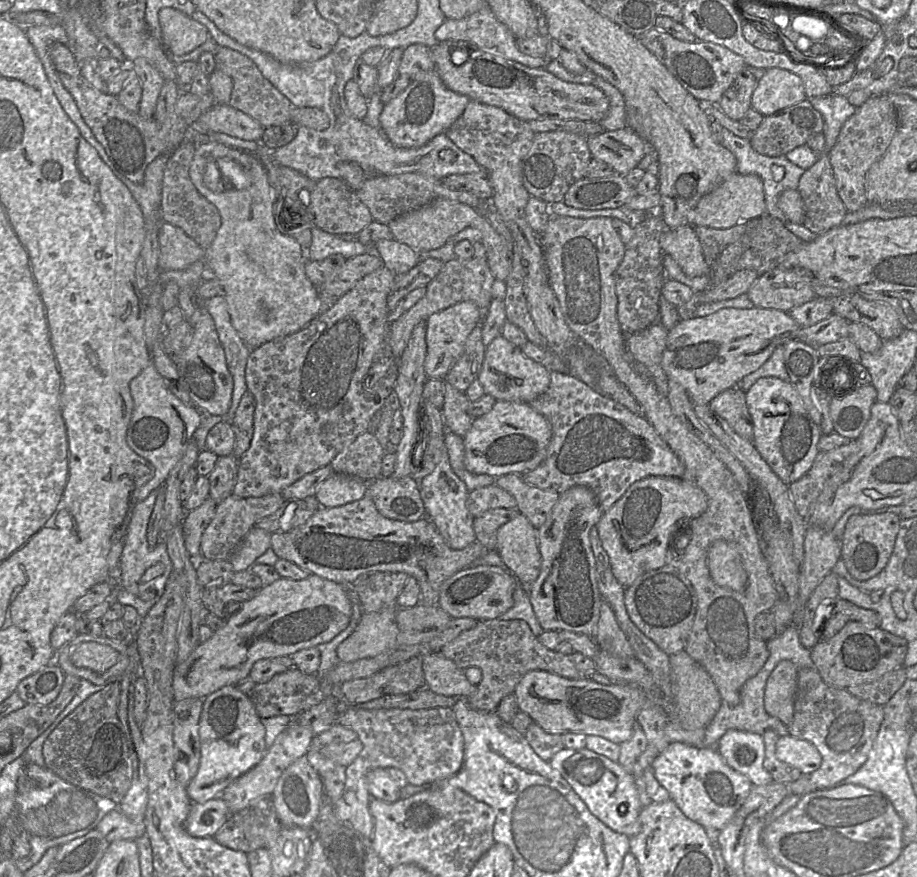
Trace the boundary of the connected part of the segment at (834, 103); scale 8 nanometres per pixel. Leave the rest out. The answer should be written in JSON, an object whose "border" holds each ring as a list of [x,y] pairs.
{"border":[[[828,95],[808,99],[812,106],[821,113],[824,119],[823,133],[826,141],[826,152],[834,147],[843,124],[856,112],[845,96]]]}

